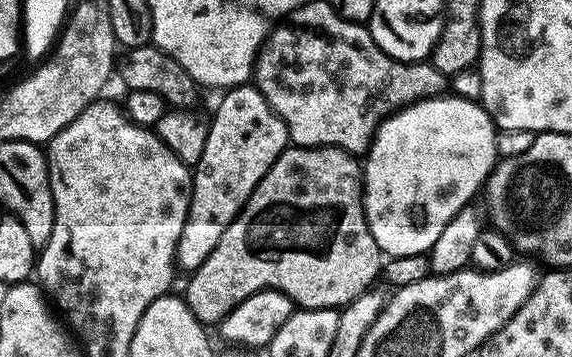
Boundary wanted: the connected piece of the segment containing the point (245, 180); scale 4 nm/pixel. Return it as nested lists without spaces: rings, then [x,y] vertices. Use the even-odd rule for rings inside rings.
[[[254,83],[237,84],[220,96],[223,97],[215,113],[209,116],[205,150],[201,150],[201,158],[193,166],[189,214],[185,230],[181,230],[179,251],[175,253],[176,265],[187,274],[209,258],[221,234],[235,221],[253,190],[257,190],[257,182],[265,178],[273,162],[289,146],[285,122]]]

